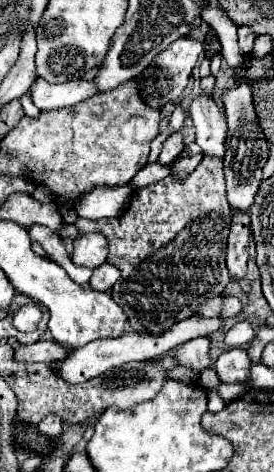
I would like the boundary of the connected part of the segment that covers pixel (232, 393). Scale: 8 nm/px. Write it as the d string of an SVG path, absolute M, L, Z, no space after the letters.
M223 383L223 385L219 385L219 387L215 387L219 393L221 393L221 397L223 397L223 401L233 401L233 399L237 399L237 397L241 397L243 395L243 391L245 391L245 387L241 385L241 383Z

